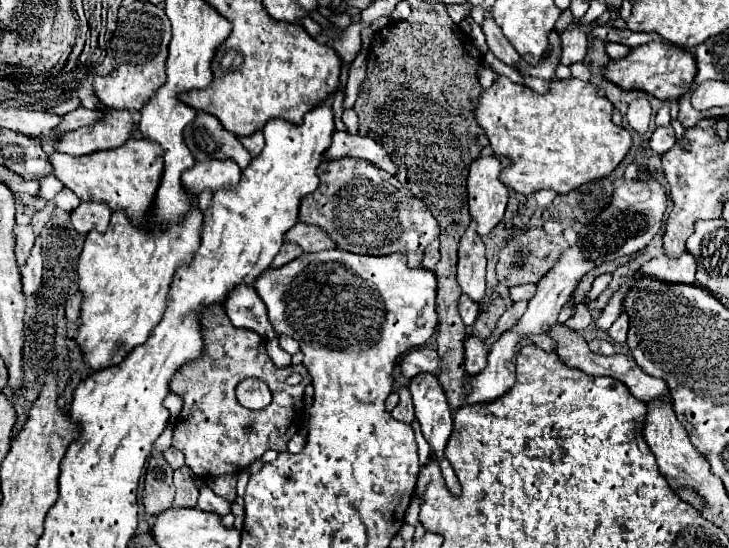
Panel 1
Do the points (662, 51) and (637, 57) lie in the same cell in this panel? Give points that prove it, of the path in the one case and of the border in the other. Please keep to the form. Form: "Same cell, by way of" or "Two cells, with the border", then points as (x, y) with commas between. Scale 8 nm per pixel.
Same cell, by way of (650, 57)

